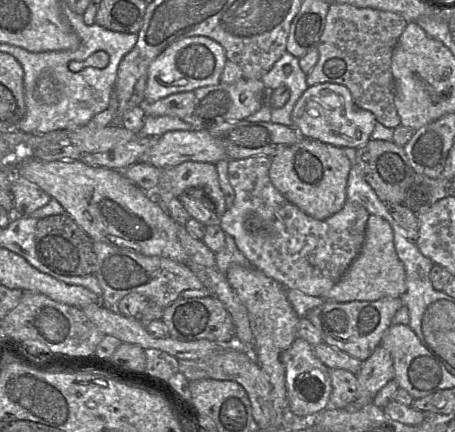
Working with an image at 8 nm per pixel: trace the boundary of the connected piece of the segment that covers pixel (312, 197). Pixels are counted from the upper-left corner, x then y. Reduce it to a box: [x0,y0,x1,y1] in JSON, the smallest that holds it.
[269,138,352,220]

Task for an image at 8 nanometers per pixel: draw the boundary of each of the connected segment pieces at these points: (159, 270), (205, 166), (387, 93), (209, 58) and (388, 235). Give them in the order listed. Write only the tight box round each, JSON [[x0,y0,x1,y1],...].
[[93,241,205,310],[151,161,228,217],[306,4,407,129],[146,36,227,101],[322,215,406,302]]

